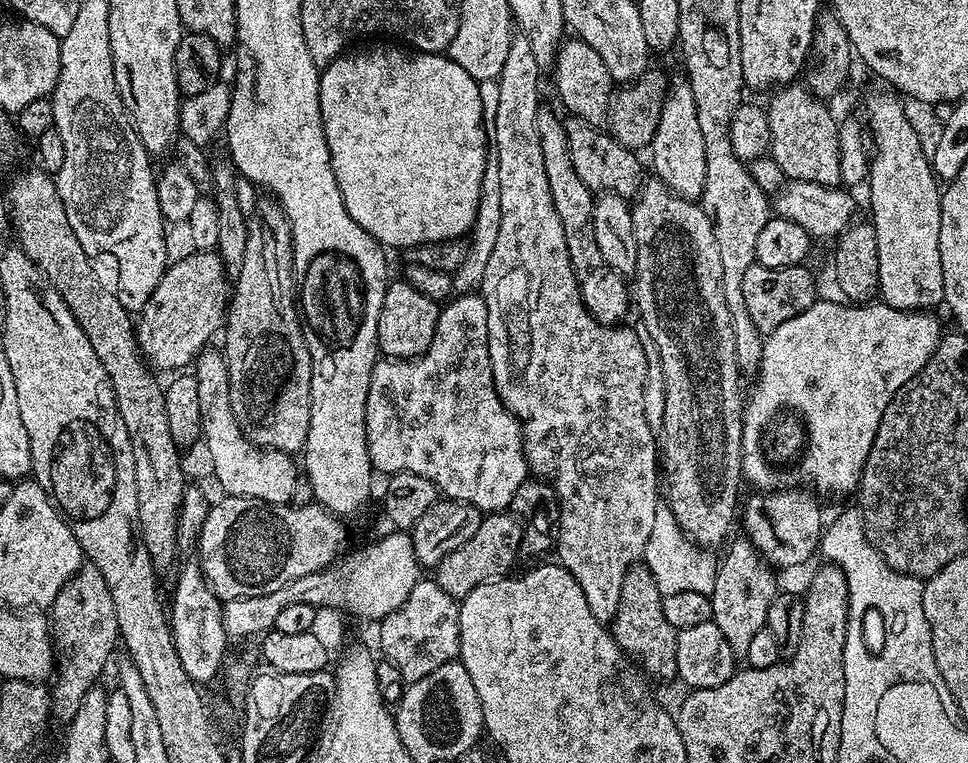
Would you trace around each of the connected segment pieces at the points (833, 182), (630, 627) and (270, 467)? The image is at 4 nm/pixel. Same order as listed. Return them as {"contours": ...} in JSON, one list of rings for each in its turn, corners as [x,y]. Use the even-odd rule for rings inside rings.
{"contours":[[[[793,82],[771,93],[772,101],[766,104],[770,126],[770,157],[785,172],[788,180],[818,182],[818,186],[837,187],[841,183],[842,162],[840,161],[840,124],[832,117],[823,99],[808,91],[803,83]]],[[[643,564],[632,565],[622,580],[618,610],[610,625],[615,642],[625,655],[638,658],[639,667],[647,674],[660,680],[674,680],[677,677],[677,630],[663,617],[661,598],[653,575]]],[[[205,350],[194,364],[194,375],[198,382],[198,406],[203,447],[208,447],[212,459],[212,472],[229,496],[239,496],[249,502],[263,500],[269,506],[284,506],[289,503],[298,475],[298,464],[286,452],[273,452],[257,448],[244,437],[244,432],[234,418],[230,406],[230,382],[228,363],[219,351]]]]}

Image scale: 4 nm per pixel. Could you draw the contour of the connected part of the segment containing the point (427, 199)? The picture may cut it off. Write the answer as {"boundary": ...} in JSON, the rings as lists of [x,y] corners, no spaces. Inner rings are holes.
{"boundary":[[[372,48],[369,52],[360,53],[352,51],[345,51],[331,60],[328,67],[320,73],[320,113],[324,123],[324,133],[334,174],[338,178],[342,202],[350,218],[354,218],[354,222],[358,222],[358,226],[362,226],[362,230],[366,230],[375,240],[379,240],[381,245],[389,249],[397,248],[397,250],[413,248],[426,242],[459,240],[465,234],[471,233],[483,184],[486,181],[484,171],[487,168],[489,171],[490,168],[490,136],[483,120],[478,81],[470,78],[470,74],[462,70],[462,66],[458,66],[444,54],[409,54],[407,51],[395,52],[392,48]]]}

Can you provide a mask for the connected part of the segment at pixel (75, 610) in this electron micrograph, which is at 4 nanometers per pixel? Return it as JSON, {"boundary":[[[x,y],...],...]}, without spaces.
{"boundary":[[[81,563],[75,576],[71,576],[56,595],[56,600],[50,605],[50,631],[54,641],[54,679],[50,684],[52,709],[51,719],[67,726],[78,713],[78,708],[87,692],[97,683],[96,680],[104,672],[112,651],[118,648],[118,618],[114,614],[114,598],[110,598],[110,586],[106,586],[106,578],[92,564]]]}

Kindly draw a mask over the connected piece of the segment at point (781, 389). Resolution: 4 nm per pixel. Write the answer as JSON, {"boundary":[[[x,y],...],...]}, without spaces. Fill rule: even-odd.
{"boundary":[[[817,299],[802,314],[767,333],[758,369],[760,381],[749,396],[747,393],[742,408],[744,425],[740,443],[743,479],[761,493],[796,490],[801,486],[815,490],[821,497],[855,493],[886,406],[926,366],[940,345],[942,329],[927,311],[904,312],[883,302],[868,302],[863,306],[840,304]]]}

